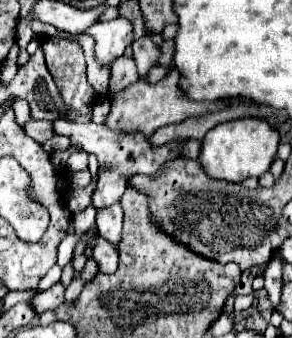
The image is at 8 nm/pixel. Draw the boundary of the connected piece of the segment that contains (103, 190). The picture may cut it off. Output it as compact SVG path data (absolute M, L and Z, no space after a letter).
M57 119L53 121L53 129L57 135L65 135L71 139L73 145L81 145L87 153L93 153L99 161L99 181L97 181L97 189L93 193L93 205L97 209L101 207L109 207L115 201L121 199L123 191L127 189L129 177L143 173L143 175L155 175L161 169L161 163L175 159L179 155L179 149L185 147L185 143L167 143L165 147L153 147L149 143L149 139L145 135L137 133L127 133L127 131L113 131L111 127L107 127L105 123L71 123L65 125L65 119Z

